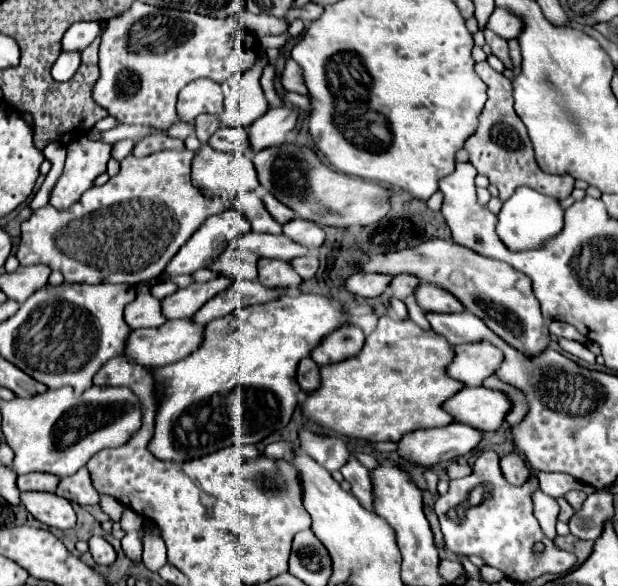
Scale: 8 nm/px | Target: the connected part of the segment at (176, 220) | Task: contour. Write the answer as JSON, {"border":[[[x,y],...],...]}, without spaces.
{"border":[[[188,149],[158,151],[142,159],[128,155],[116,177],[102,187],[90,187],[76,205],[64,211],[58,211],[52,205],[36,209],[30,219],[22,223],[22,237],[16,251],[20,265],[48,265],[64,275],[64,283],[140,285],[156,281],[180,245],[184,245],[210,215],[234,207],[230,199],[208,201],[208,197],[200,197],[200,193],[196,193],[196,187],[190,181],[192,157],[194,153]]]}

